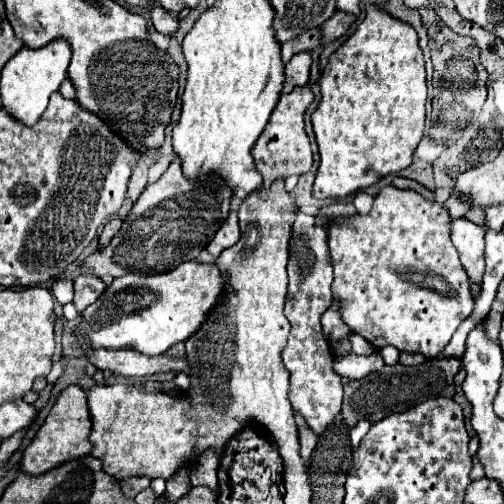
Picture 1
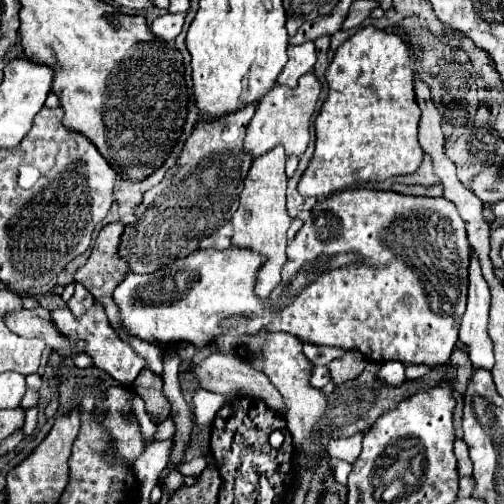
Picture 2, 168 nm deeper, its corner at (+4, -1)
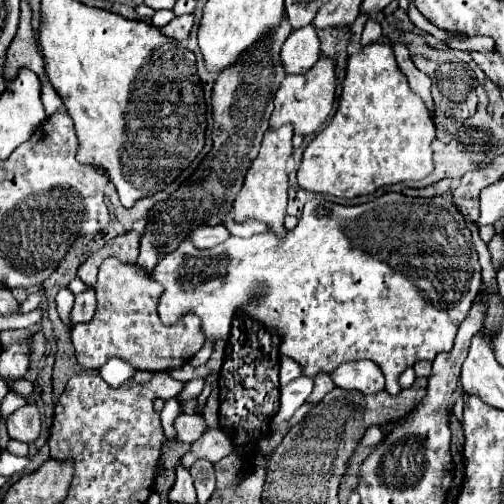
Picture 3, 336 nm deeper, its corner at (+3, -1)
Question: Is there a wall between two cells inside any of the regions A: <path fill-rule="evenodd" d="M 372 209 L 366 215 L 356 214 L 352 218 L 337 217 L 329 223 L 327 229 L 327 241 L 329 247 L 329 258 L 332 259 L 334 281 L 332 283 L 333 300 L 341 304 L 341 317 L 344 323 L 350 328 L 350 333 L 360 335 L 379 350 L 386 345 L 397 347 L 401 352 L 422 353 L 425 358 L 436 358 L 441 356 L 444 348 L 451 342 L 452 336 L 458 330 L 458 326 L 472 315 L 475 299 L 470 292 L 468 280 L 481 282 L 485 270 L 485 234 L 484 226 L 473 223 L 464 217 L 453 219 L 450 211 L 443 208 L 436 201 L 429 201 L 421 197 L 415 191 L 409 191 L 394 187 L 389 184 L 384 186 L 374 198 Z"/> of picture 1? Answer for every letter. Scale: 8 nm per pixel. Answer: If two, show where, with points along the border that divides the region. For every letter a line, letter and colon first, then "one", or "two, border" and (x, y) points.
A: two, border (451, 218), (448, 224), (449, 237), (468, 279)

